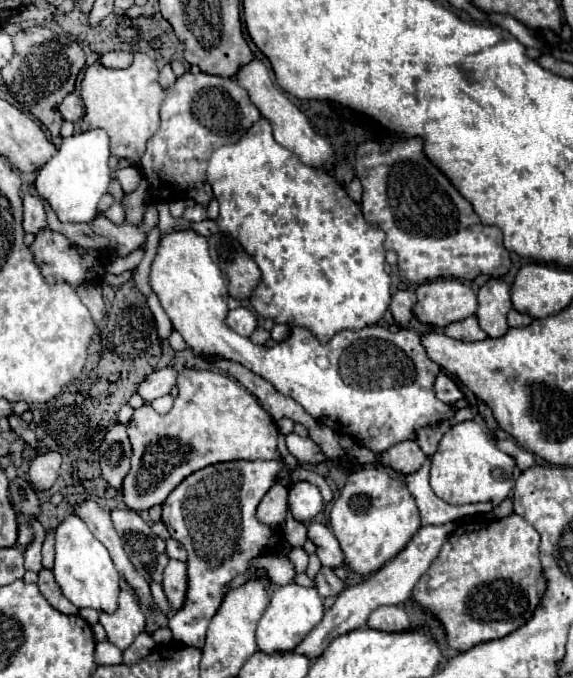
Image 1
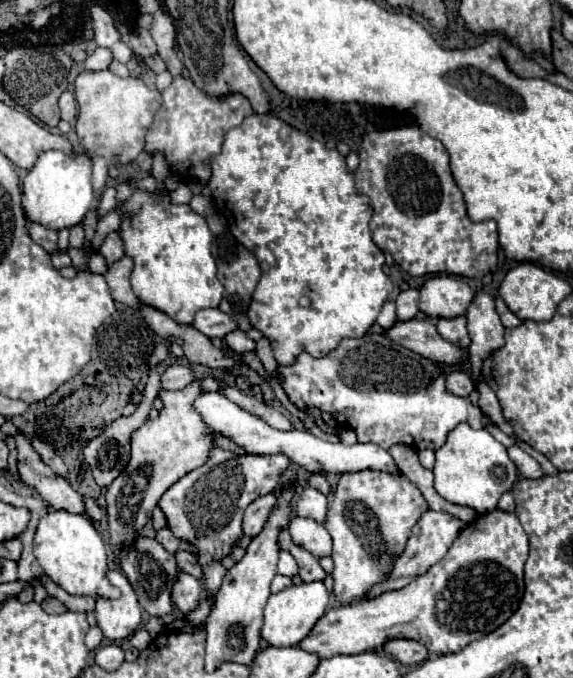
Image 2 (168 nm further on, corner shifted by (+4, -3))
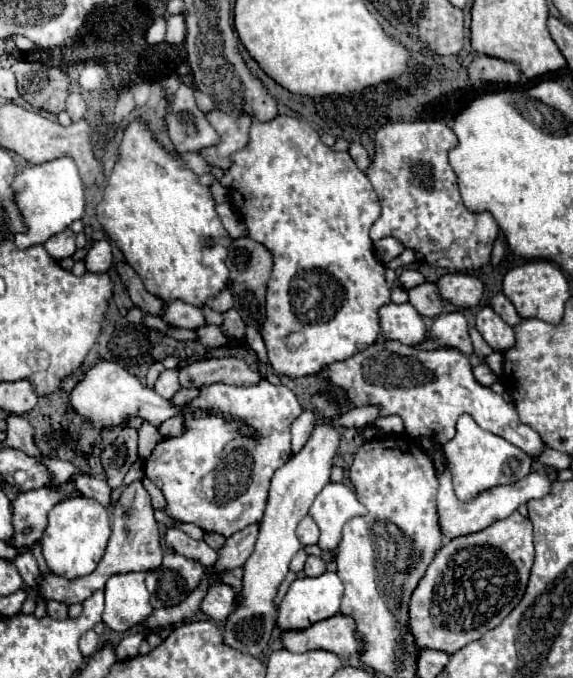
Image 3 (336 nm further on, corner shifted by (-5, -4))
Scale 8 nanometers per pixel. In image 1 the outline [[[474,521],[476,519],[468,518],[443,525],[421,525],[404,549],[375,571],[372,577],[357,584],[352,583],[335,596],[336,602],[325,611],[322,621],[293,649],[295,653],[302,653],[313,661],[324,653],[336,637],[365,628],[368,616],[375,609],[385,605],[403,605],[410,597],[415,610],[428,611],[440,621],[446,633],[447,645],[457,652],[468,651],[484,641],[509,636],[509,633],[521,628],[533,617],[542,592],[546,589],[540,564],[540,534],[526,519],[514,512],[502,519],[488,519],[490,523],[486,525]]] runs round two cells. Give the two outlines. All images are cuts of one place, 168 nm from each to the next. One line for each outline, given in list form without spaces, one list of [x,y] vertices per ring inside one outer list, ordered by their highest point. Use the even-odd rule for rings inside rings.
[[[513,512],[502,519],[488,519],[490,523],[486,525],[474,521],[474,518],[458,521],[456,530],[448,536],[438,557],[411,591],[412,607],[436,617],[446,633],[447,645],[457,652],[509,636],[521,628],[533,617],[546,589],[540,564],[540,534],[526,519]]]
[[[449,521],[443,525],[421,525],[404,549],[378,571],[375,571],[372,577],[357,582],[357,584],[352,583],[347,589],[343,589],[340,595],[335,596],[336,602],[325,611],[322,621],[293,649],[295,653],[302,653],[313,661],[324,653],[326,647],[336,637],[365,628],[368,616],[375,609],[385,605],[403,605],[404,601],[411,597],[411,591],[418,584],[420,577],[426,573],[440,554],[442,546],[446,543],[448,536],[456,530],[457,524],[458,522]]]

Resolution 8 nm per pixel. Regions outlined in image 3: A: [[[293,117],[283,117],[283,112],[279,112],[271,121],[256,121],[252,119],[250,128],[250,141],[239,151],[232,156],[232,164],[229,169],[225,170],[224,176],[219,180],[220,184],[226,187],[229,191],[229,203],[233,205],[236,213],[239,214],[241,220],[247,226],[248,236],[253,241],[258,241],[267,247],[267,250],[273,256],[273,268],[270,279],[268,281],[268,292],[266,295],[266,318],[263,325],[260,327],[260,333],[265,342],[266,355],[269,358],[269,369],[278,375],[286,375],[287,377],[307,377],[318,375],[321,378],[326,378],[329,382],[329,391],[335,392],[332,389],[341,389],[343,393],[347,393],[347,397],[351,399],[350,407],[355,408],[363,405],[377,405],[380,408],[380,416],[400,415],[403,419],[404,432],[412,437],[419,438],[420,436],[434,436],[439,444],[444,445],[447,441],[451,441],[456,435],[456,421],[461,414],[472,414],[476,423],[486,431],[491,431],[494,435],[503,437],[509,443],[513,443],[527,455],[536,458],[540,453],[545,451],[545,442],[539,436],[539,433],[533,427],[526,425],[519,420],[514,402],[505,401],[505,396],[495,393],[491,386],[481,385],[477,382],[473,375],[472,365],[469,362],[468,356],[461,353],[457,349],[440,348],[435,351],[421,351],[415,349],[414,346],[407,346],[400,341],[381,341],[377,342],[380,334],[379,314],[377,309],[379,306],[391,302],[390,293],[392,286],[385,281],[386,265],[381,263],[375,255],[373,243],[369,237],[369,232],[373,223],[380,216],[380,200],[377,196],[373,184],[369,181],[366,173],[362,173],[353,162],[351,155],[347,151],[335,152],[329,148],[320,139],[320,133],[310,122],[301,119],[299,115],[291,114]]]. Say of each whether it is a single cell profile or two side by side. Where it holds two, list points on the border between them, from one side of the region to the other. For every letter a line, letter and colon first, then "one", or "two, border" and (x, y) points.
A: two, border (376, 342), (369, 344), (344, 360), (338, 360), (329, 364), (316, 374)

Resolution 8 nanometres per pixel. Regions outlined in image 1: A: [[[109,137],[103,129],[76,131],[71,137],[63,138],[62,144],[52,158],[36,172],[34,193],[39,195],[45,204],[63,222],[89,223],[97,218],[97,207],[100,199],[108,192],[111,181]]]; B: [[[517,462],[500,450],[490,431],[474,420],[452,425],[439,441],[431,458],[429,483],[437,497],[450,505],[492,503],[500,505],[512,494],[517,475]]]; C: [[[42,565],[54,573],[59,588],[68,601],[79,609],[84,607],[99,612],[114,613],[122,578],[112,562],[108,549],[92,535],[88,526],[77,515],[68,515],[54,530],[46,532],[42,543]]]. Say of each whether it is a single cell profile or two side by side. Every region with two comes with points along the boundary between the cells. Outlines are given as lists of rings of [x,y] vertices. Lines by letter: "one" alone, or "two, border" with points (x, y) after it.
A: one
B: one
C: two, border (54, 530), (54, 557), (51, 570)

